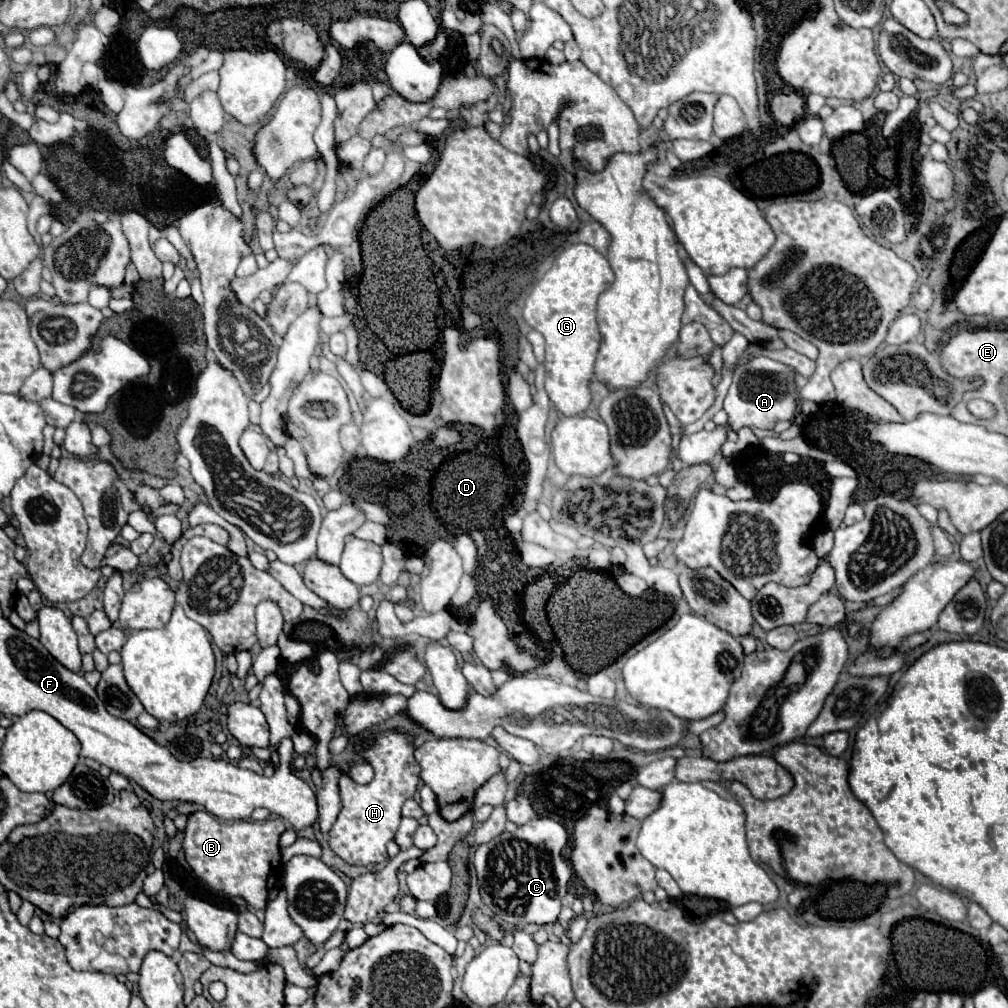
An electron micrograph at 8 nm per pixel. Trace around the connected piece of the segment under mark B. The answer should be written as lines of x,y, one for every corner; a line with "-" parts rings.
194,811
188,815
184,833
186,861
208,887
228,897
242,897
254,909
266,909
270,889
282,877
278,839
286,831
282,819
268,821
230,821
222,823
208,811

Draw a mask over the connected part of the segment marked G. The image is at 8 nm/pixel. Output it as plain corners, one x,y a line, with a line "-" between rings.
574,243
552,263
550,271
532,289
524,305
524,321
546,339
546,393
564,415
582,415
590,405
590,379
600,347
596,301
614,283
614,271
604,255
586,243

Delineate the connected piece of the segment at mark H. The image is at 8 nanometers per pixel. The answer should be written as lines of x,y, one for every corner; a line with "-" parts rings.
378,733
372,747
358,749
364,759
374,767
374,781
368,785
358,785
350,777
340,779
340,797
342,811
336,817
336,823
330,829
330,847
346,863
352,865
376,865
388,859
386,845
394,839
400,825
400,809
406,799
410,799
418,787
420,775
416,773
414,745
412,737
404,733

